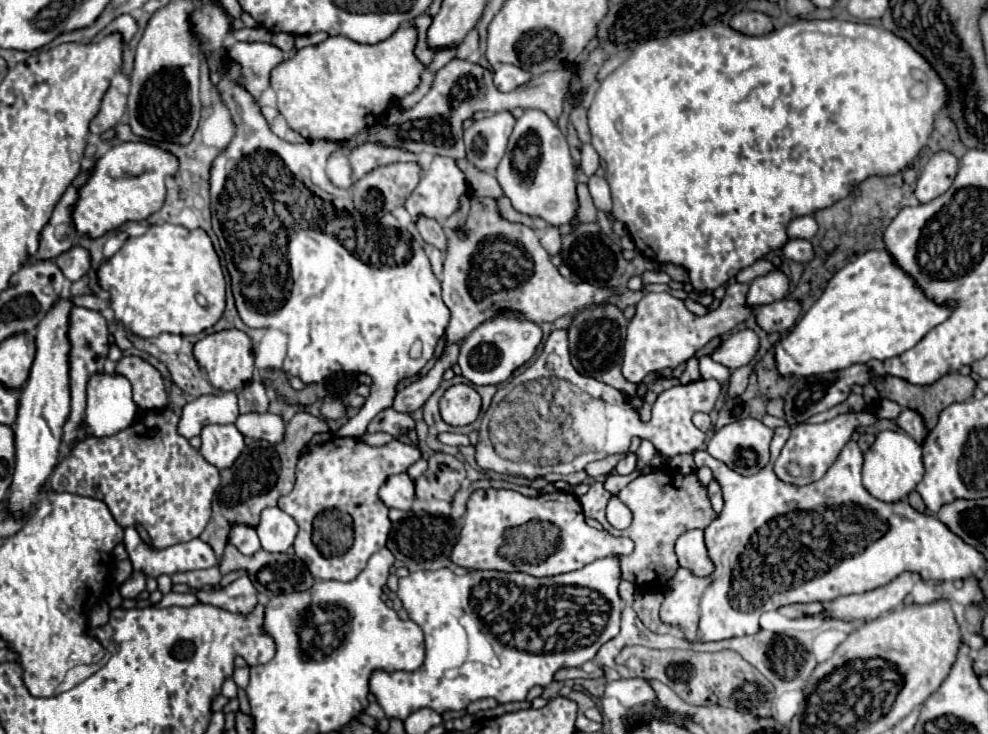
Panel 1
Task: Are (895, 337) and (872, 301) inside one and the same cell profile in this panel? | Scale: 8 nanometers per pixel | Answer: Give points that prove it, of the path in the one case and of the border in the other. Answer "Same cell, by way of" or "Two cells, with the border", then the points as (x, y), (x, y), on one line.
Same cell, by way of (893, 335), (878, 314)

